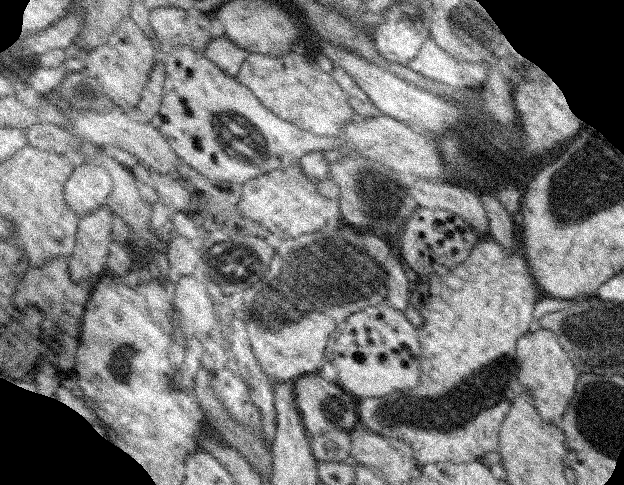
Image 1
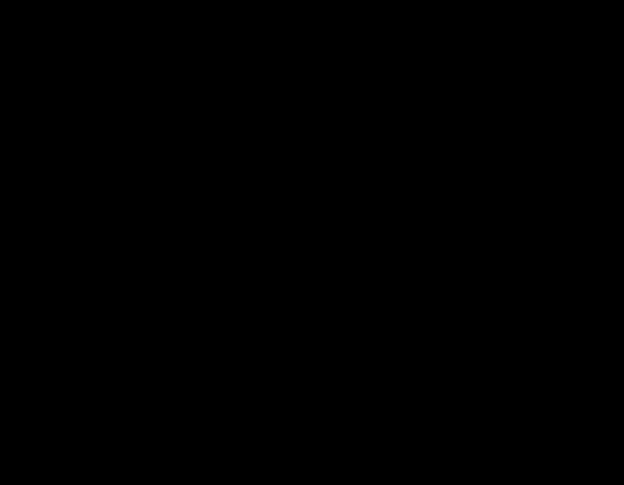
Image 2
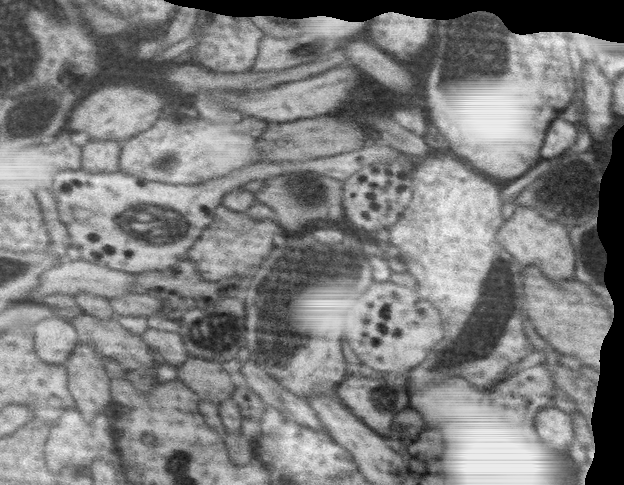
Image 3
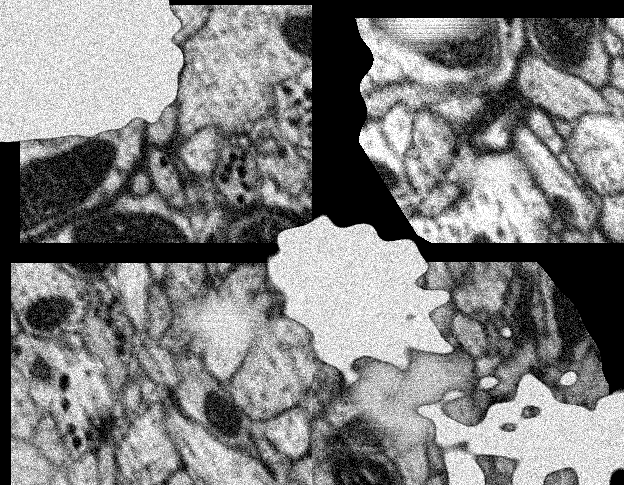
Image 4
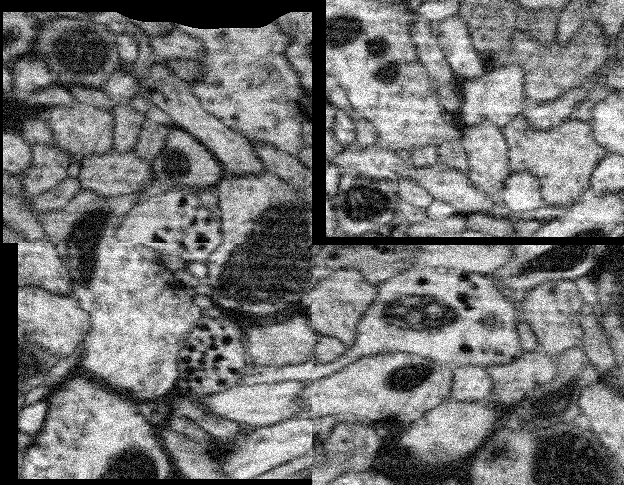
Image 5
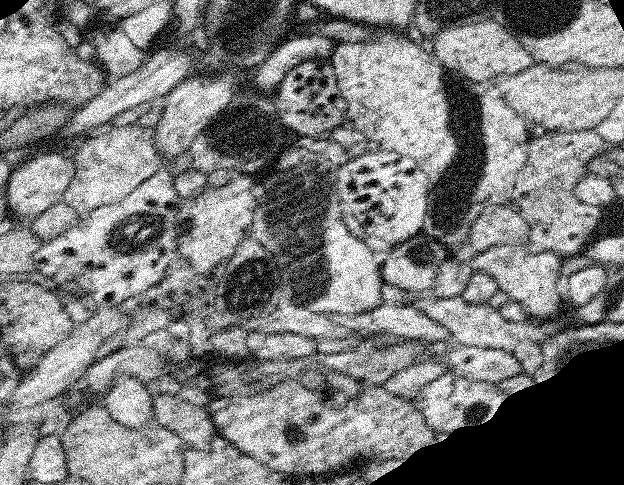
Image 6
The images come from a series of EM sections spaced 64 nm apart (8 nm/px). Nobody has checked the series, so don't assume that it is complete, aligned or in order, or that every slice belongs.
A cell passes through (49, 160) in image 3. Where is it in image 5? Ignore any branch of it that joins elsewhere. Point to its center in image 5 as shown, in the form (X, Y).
(512, 382)

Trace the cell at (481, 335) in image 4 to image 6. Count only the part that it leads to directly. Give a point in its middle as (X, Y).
(404, 384)

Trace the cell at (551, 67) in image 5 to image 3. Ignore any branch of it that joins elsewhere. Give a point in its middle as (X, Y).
(16, 461)

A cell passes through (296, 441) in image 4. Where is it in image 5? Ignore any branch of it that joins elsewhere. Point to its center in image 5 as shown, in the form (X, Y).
(615, 172)

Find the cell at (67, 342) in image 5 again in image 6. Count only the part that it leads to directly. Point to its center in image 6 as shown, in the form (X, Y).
(481, 50)

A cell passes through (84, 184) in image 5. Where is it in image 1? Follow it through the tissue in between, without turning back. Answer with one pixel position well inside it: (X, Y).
(392, 458)

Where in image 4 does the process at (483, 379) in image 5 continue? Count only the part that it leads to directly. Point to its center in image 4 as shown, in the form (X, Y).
(47, 440)

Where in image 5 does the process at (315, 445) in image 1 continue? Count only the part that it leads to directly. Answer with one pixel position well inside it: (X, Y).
(151, 142)

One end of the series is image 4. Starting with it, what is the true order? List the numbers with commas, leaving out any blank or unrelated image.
4, 6, 1, 3, 5

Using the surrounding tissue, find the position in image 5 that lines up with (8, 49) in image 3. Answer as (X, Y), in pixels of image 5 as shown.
(572, 479)

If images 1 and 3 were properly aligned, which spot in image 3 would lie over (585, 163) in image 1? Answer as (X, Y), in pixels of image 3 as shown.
(458, 55)

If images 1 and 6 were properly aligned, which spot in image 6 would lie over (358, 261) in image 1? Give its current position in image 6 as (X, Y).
(296, 174)

